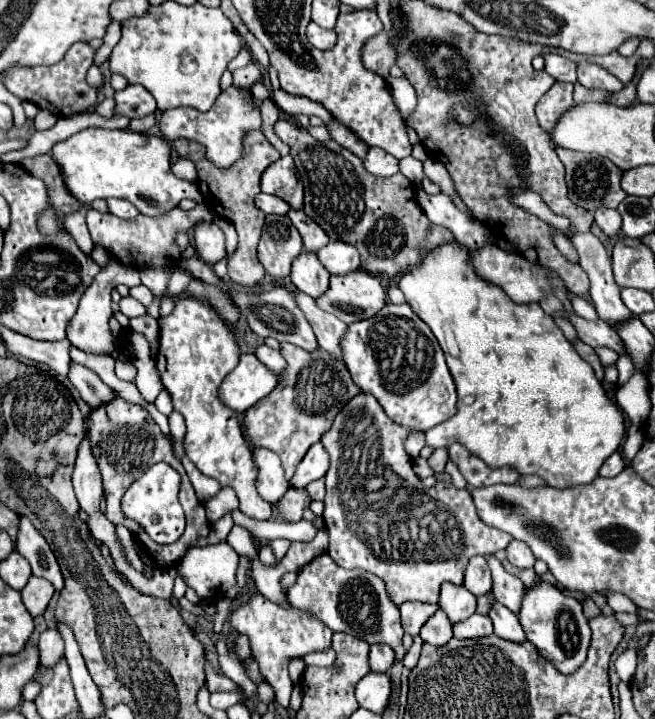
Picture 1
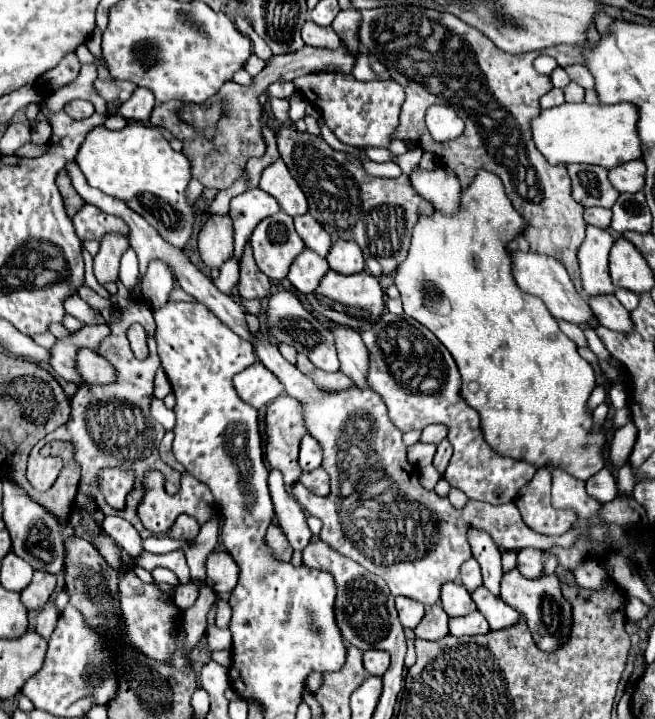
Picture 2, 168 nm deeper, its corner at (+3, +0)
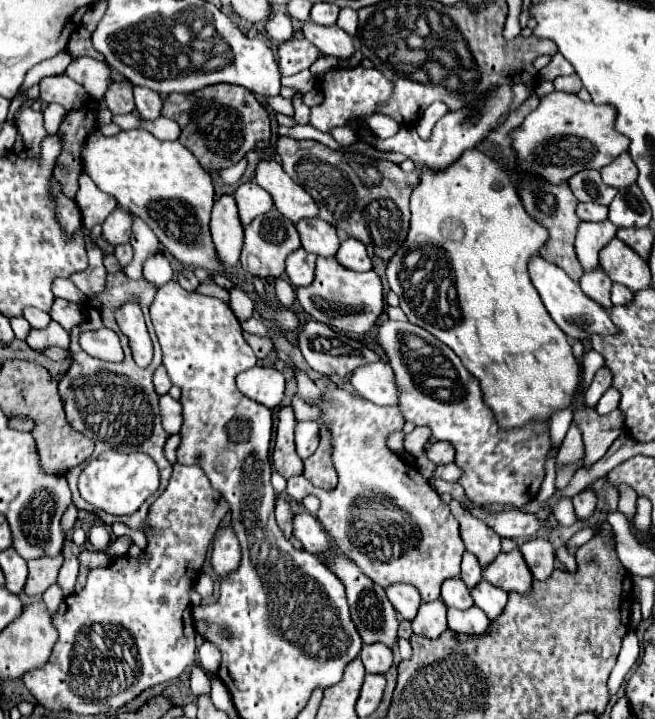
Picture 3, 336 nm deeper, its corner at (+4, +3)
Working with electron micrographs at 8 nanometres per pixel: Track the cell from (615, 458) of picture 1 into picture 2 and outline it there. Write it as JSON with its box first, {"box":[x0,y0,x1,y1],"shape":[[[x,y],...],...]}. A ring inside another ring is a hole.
{"box":[586,467,618,503],"shape":[[[604,467],[600,473],[596,473],[592,479],[586,481],[586,491],[592,499],[598,499],[602,503],[614,499],[618,495],[618,487],[614,481],[614,475],[608,467]]]}

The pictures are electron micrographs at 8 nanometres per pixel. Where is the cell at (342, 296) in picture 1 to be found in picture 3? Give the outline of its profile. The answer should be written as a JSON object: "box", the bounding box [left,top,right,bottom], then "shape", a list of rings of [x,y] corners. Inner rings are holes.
{"box":[297,258,383,334],"shape":[[[319,258],[315,268],[315,280],[311,286],[299,288],[297,298],[313,320],[323,322],[335,330],[365,334],[375,326],[379,314],[383,312],[383,286],[379,276],[369,272],[353,272],[343,268],[335,258]]]}

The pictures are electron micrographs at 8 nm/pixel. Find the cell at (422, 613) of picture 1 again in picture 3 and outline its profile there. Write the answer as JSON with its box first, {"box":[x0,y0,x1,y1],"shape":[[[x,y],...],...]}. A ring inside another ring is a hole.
{"box":[387,584,421,620],"shape":[[[393,584],[387,590],[387,596],[391,600],[391,604],[395,606],[395,610],[405,618],[405,620],[413,620],[417,616],[417,610],[421,606],[421,596],[419,592],[409,586],[409,584]]]}

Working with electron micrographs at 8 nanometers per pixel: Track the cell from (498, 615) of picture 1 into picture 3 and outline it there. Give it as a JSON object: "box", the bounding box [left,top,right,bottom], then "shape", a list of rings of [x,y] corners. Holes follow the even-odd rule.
{"box":[471,580,507,620],"shape":[[[481,580],[473,590],[471,590],[471,596],[475,600],[475,606],[479,606],[491,620],[495,620],[505,604],[507,604],[507,594],[501,592],[499,588],[493,588],[487,580]]]}

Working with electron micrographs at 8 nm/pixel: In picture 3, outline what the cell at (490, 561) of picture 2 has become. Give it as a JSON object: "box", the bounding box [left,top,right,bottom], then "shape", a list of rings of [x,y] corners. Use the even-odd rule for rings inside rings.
{"box":[449,500,501,568],"shape":[[[451,500],[449,506],[461,524],[461,538],[467,552],[477,556],[481,568],[487,568],[501,552],[501,536],[497,536],[497,532],[493,532],[493,528],[489,528],[481,518],[471,516],[467,510],[463,510],[457,500]]]}

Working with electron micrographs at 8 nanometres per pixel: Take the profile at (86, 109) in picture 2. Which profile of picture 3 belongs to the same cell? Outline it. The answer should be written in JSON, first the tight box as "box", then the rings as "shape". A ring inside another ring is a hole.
{"box":[39,74,91,112],"shape":[[[65,74],[43,78],[39,84],[41,84],[41,102],[47,104],[57,102],[67,112],[75,112],[77,108],[83,108],[91,100],[87,90]]]}

